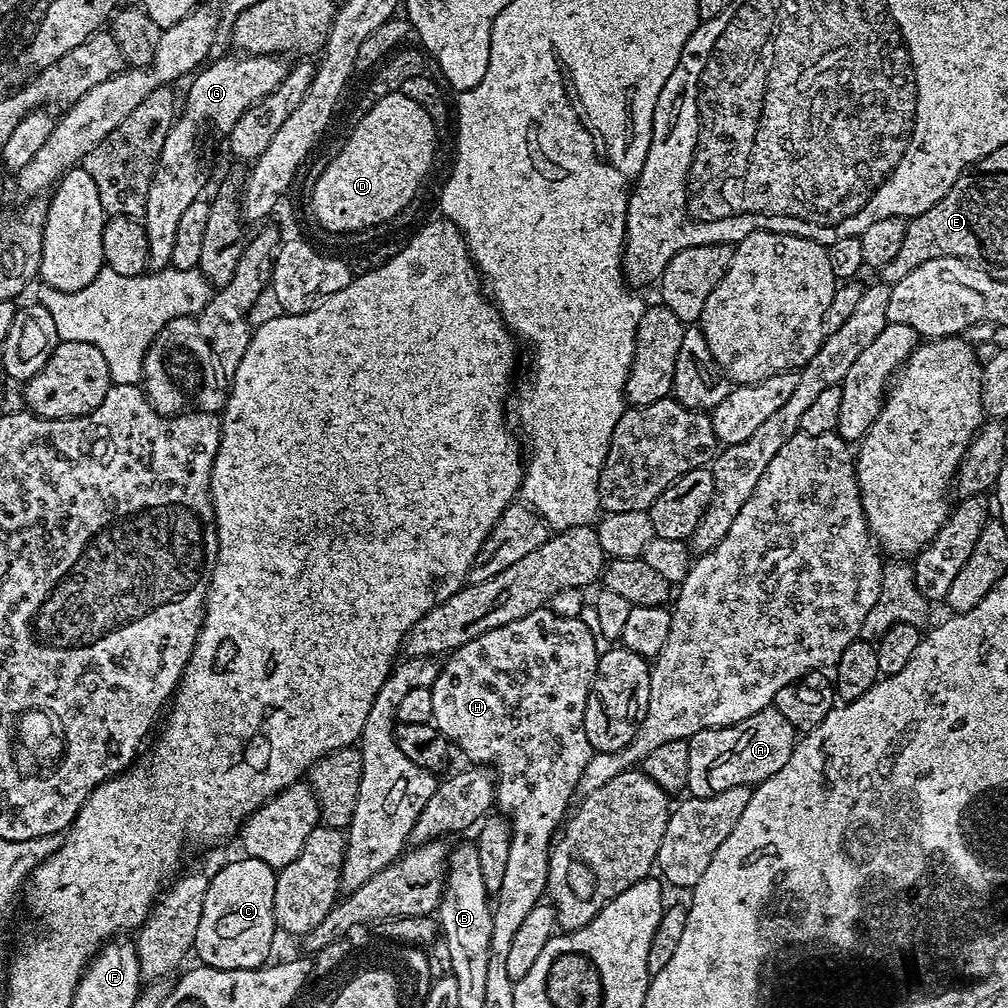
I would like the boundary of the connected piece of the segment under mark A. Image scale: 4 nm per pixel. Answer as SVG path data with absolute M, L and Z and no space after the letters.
M775 706L725 728L711 728L694 734L688 740L690 770L687 791L694 796L713 796L734 786L748 788L778 774L796 748L798 733Z

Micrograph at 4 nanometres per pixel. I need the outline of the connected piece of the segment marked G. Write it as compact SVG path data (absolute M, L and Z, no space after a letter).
M241 55L236 59L240 60L213 59L191 77L192 85L188 88L188 97L185 100L183 97L182 111L166 134L154 178L150 182L150 194L146 194L146 210L142 217L148 247L148 268L153 272L161 272L171 265L178 222L190 202L201 199L203 193L200 191L204 188L204 168L200 165L200 152L196 149L200 124L216 124L220 134L227 134L247 108L269 96L290 71L289 65L284 65L285 61L278 56Z

